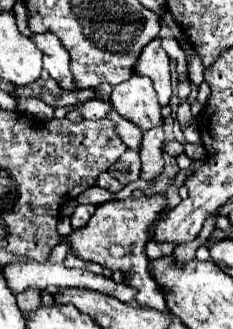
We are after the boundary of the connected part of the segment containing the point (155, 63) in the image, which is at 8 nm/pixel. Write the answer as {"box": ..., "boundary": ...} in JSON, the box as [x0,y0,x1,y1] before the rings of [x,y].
{"box":[134,39,172,105],"boundary":[[[160,39],[150,41],[144,47],[144,53],[140,55],[140,61],[136,63],[134,71],[138,75],[150,75],[150,79],[154,81],[154,89],[158,93],[158,101],[160,105],[168,105],[170,103],[170,95],[172,95],[172,87],[170,87],[170,67],[168,67],[168,55],[160,45]]]}

